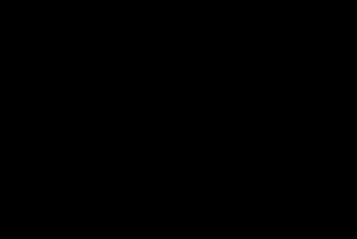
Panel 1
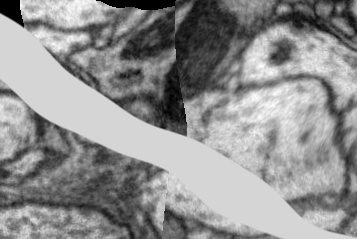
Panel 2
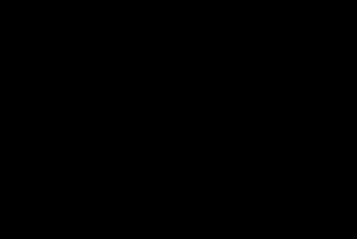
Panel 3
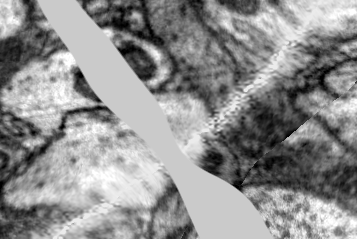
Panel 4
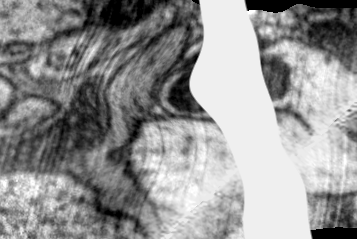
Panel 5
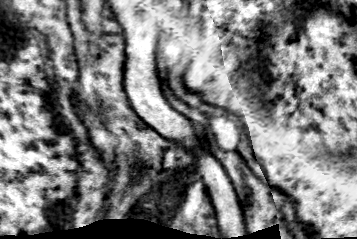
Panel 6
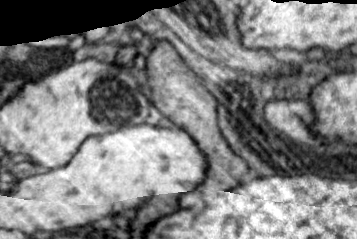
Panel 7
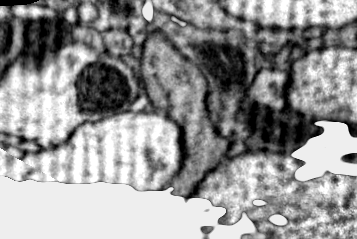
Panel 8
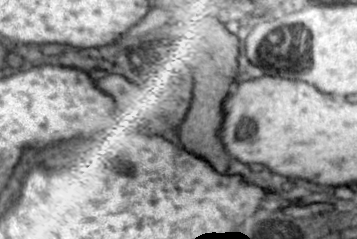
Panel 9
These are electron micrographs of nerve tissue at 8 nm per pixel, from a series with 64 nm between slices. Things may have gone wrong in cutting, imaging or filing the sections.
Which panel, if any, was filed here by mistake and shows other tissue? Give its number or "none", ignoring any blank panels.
6

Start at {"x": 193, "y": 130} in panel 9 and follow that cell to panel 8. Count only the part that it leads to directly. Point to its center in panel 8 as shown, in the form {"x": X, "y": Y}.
{"x": 204, "y": 149}

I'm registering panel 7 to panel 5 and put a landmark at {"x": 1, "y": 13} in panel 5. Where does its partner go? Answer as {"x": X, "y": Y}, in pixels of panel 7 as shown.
{"x": 325, "y": 12}

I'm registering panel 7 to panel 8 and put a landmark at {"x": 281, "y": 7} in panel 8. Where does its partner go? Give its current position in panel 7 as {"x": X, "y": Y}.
{"x": 284, "y": 34}

